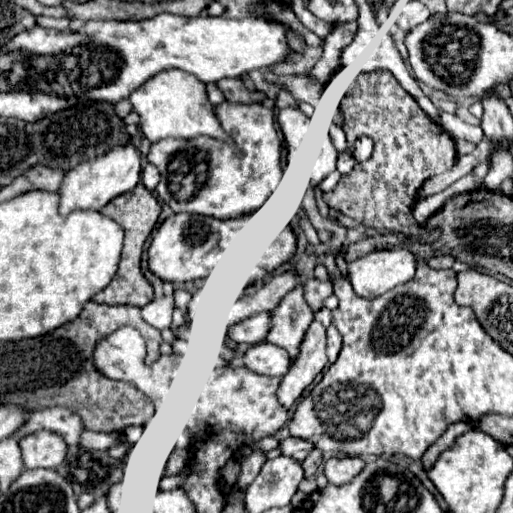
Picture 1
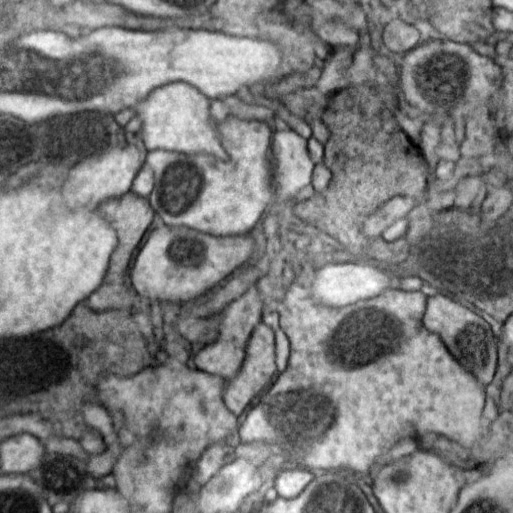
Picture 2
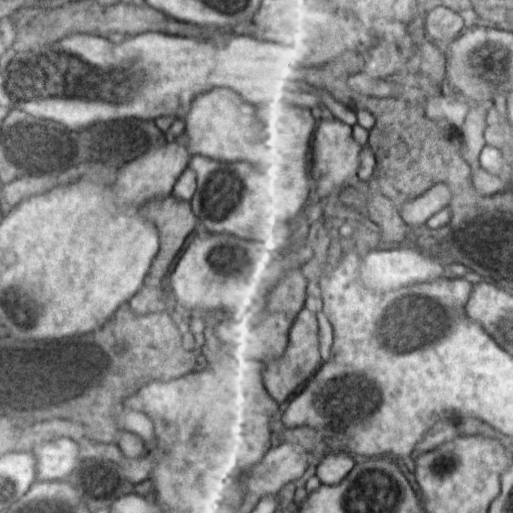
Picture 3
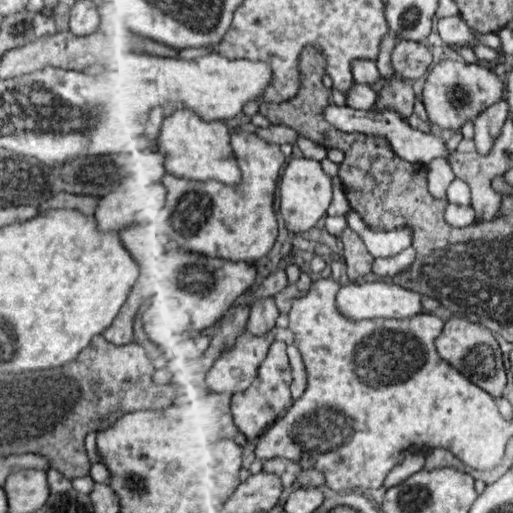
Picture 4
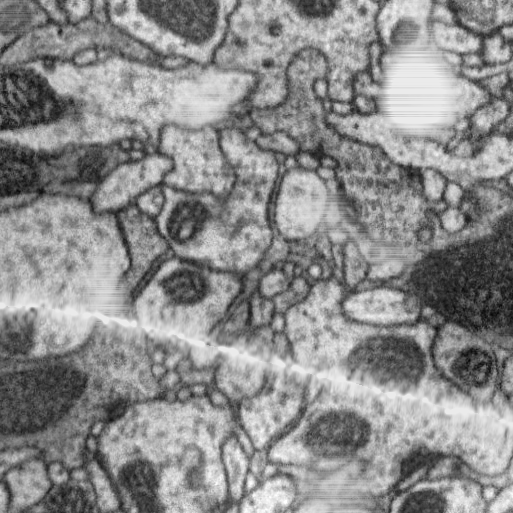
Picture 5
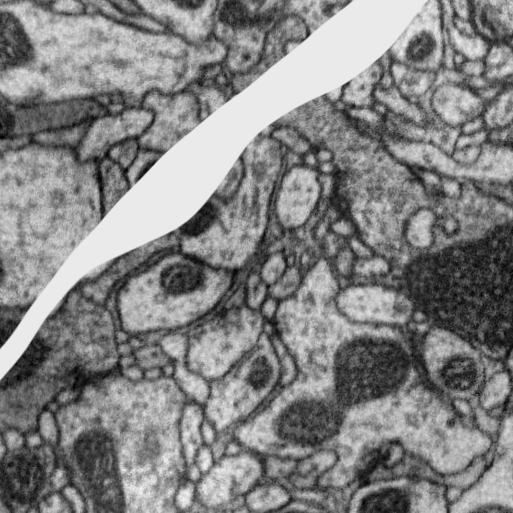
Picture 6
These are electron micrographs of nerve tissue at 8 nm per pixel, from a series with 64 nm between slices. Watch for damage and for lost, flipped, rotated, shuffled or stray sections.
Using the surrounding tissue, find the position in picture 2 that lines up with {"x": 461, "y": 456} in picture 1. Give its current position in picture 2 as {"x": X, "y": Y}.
{"x": 407, "y": 476}

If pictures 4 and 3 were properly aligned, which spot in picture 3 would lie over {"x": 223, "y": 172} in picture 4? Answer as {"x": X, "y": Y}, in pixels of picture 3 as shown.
{"x": 254, "y": 156}

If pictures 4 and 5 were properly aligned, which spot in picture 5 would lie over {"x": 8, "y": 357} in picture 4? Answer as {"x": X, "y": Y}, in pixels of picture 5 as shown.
{"x": 14, "y": 349}

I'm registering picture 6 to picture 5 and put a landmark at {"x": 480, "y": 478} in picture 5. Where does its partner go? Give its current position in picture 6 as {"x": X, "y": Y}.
{"x": 440, "y": 480}

